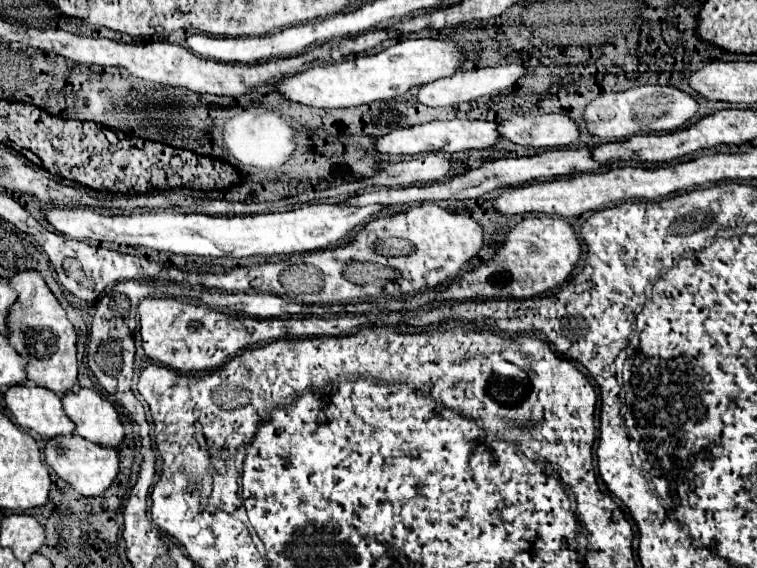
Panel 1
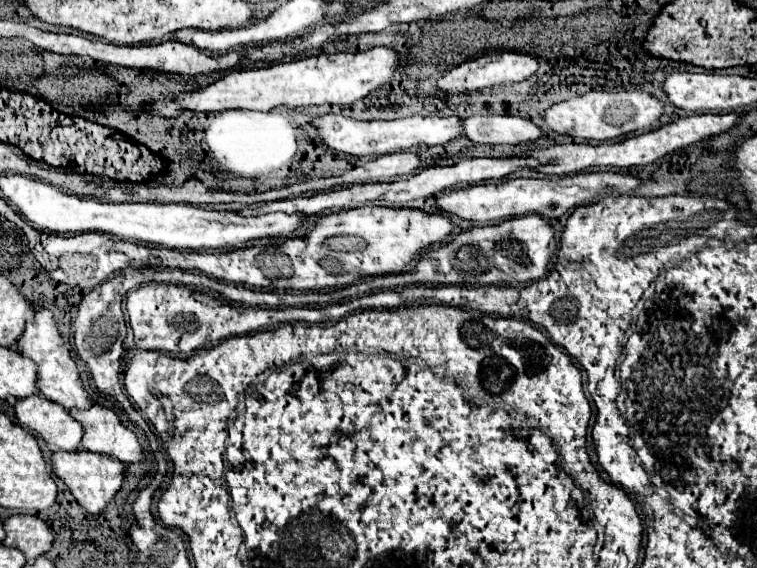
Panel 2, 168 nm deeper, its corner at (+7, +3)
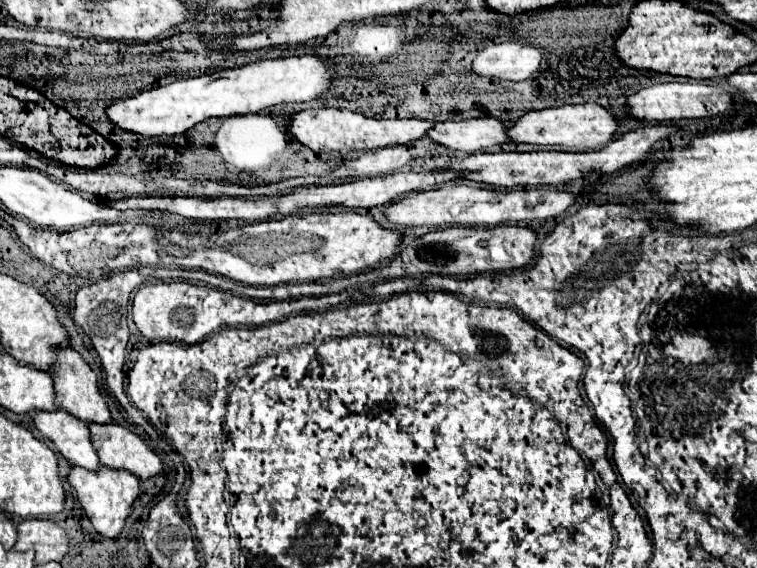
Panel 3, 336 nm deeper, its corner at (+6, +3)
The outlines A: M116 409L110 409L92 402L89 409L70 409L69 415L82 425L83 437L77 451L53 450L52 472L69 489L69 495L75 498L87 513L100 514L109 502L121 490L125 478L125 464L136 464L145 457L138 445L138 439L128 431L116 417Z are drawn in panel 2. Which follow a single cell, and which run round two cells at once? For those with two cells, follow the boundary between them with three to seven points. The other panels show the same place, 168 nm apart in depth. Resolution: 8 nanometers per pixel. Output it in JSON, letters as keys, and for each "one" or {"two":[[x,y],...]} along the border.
{"A":{"two":[[80,449],[104,452],[119,459],[124,464]]}}

